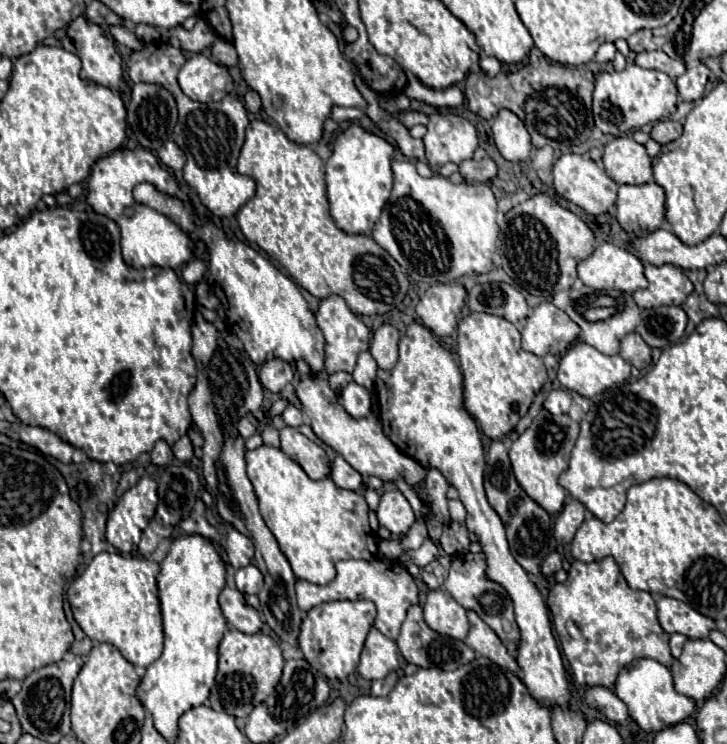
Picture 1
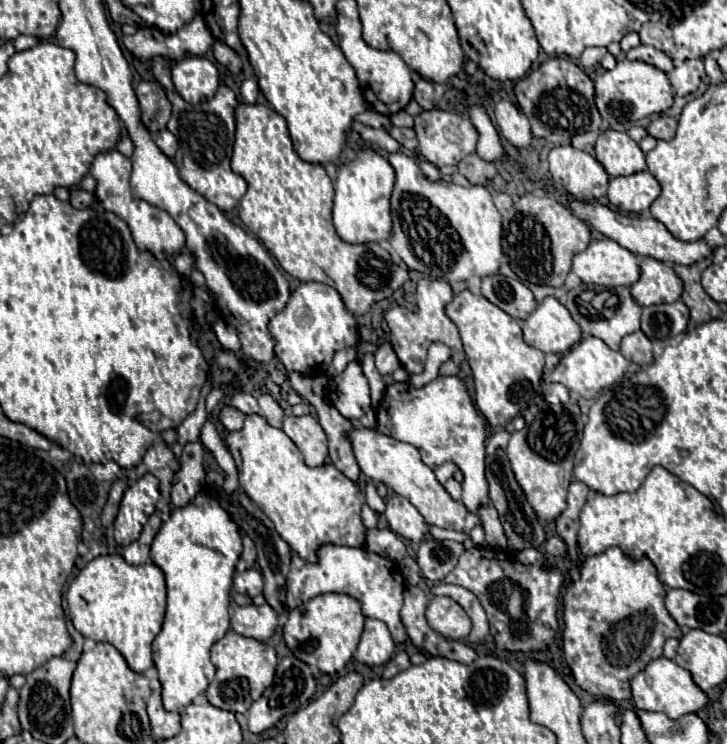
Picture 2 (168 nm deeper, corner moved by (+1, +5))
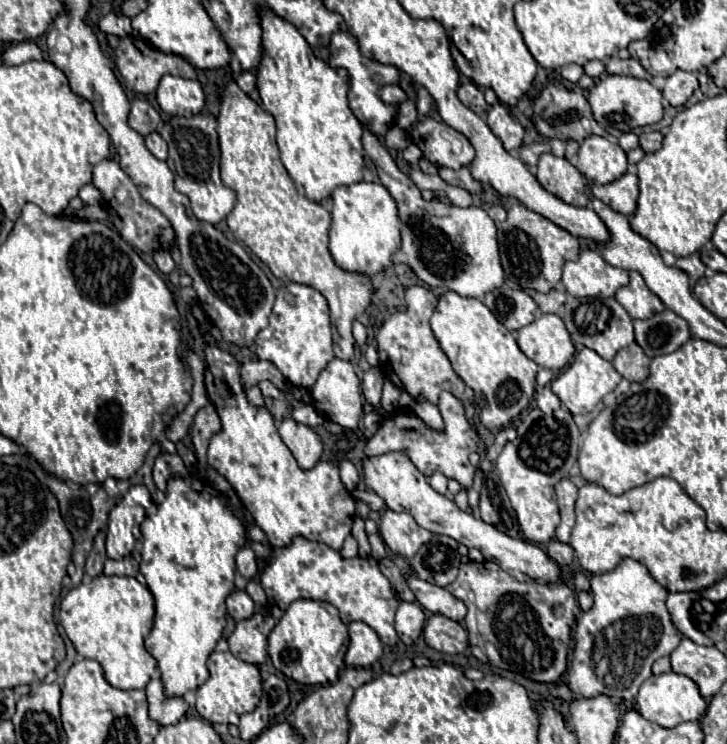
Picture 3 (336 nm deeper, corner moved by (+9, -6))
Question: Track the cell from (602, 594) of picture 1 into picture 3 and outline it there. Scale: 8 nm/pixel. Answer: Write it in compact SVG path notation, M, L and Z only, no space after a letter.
M623 559L613 571L593 575L591 589L595 603L575 627L575 651L567 669L569 687L581 697L609 695L615 701L633 703L643 681L653 675L653 661L671 655L683 637L677 639L679 631L665 607L669 591L635 559Z

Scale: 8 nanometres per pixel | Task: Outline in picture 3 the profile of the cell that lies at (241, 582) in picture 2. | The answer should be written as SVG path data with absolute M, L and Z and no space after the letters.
M235 591L227 597L227 613L235 621L249 619L253 615L253 601L245 591Z

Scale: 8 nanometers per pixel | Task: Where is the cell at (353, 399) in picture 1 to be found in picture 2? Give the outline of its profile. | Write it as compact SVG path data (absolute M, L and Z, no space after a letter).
M351 362L343 374L333 378L333 392L329 392L329 400L347 420L359 420L371 408L369 398L369 382L361 370L359 362Z

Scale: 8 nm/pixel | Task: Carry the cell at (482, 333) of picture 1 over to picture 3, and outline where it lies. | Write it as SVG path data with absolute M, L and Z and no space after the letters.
M445 291L433 311L431 331L451 361L455 373L477 393L477 397L485 399L481 423L489 431L507 425L529 405L529 399L535 391L535 375L539 365L519 351L511 331L507 331L495 319L485 303L479 299L461 297L455 291Z

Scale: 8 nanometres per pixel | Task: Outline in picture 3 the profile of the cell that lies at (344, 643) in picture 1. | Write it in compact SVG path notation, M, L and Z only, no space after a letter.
M297 599L283 613L279 623L269 633L267 651L277 671L305 685L337 683L345 651L349 647L347 627L341 623L337 609L325 601Z

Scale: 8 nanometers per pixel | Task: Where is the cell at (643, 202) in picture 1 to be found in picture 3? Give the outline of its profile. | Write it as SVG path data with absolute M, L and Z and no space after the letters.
M629 169L623 177L605 183L605 185L593 185L593 195L601 199L605 205L609 205L613 211L619 211L623 215L633 215L637 207L639 197L639 181L635 169Z

